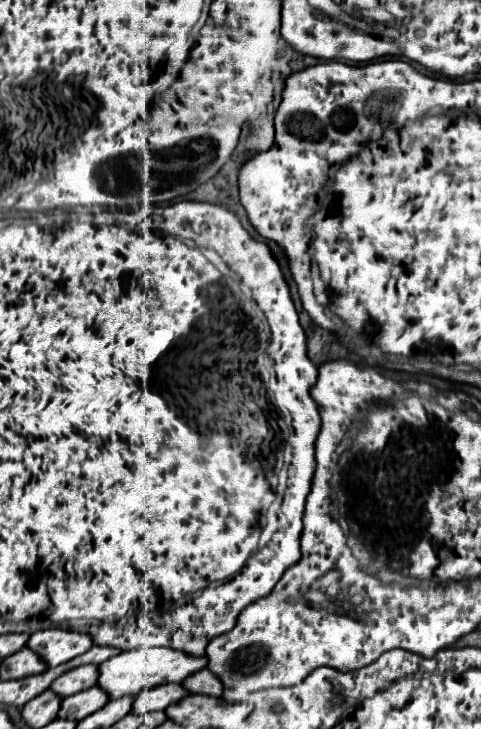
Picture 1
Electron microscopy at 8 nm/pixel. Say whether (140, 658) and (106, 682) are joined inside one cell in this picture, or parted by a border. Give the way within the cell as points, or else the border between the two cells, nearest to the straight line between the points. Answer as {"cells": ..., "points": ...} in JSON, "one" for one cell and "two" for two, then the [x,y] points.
{"cells":"one","points":[[120,682]]}

